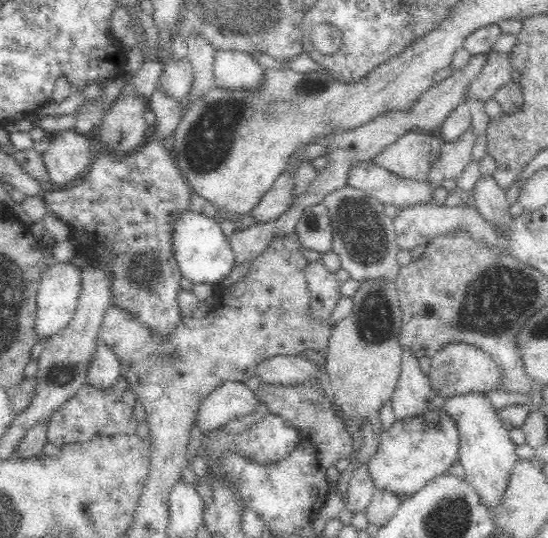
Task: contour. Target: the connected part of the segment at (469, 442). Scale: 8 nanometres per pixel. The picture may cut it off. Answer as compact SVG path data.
M483 392L450 394L445 399L442 410L457 427L458 461L463 465L466 481L477 489L487 506L493 506L509 480L513 464L517 462L515 444L511 440L509 431L504 427L505 423L498 410L493 408L489 396Z

